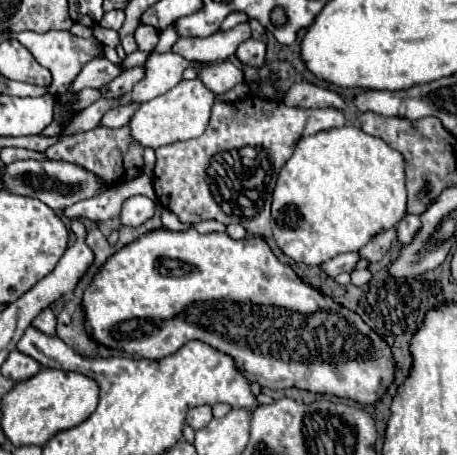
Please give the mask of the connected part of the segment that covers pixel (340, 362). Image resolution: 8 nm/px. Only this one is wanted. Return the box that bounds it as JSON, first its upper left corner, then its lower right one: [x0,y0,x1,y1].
[85,228,397,406]

